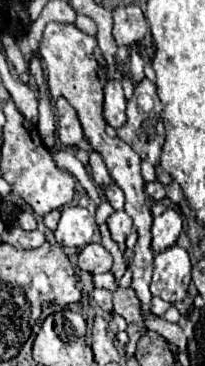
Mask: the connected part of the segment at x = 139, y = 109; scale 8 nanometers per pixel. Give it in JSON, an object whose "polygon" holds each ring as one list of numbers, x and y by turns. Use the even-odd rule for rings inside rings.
{"polygon":[[145,78,141,84,135,86,133,98,127,102,127,122,125,122,125,126,123,126,117,134,119,134,119,138,121,138,123,142,127,142,127,144,139,154,139,158,143,158,143,160,147,160,147,162,151,162,151,164,155,166,157,180,167,186,167,184,171,184,173,178,159,166,159,154,161,154,161,146,163,146,163,138,161,138,161,134,157,132,157,130,163,130,161,110,163,110,163,106,161,106,161,102,159,102,159,98,157,98,155,84]]}

